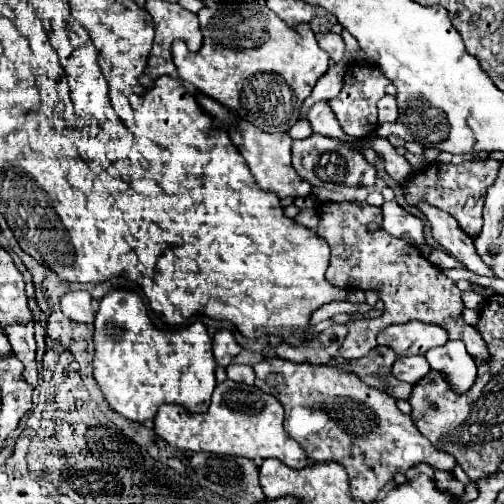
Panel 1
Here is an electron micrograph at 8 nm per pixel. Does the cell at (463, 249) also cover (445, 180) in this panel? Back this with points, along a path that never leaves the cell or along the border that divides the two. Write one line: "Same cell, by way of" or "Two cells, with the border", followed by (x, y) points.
Two cells, with the border (417, 207), (421, 203), (426, 203), (447, 212), (452, 218), (456, 219), (458, 226), (470, 238), (474, 239)

